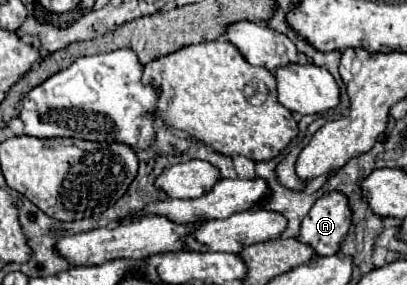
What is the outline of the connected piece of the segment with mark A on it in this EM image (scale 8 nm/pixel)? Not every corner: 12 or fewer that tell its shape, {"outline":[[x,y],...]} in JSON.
{"outline":[[321,195],[299,241],[335,255],[353,223],[347,195]]}

